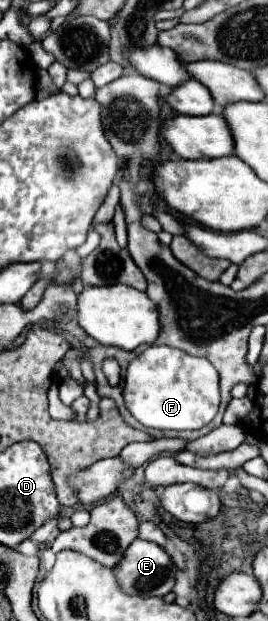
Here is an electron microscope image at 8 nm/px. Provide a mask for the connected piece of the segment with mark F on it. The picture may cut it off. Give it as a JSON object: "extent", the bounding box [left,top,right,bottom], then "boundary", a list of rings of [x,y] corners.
{"extent":[124,345,218,431],"boundary":[[[152,345],[130,363],[126,371],[124,401],[144,427],[174,431],[200,429],[208,425],[218,411],[218,373],[202,357],[190,357],[174,347]]]}

